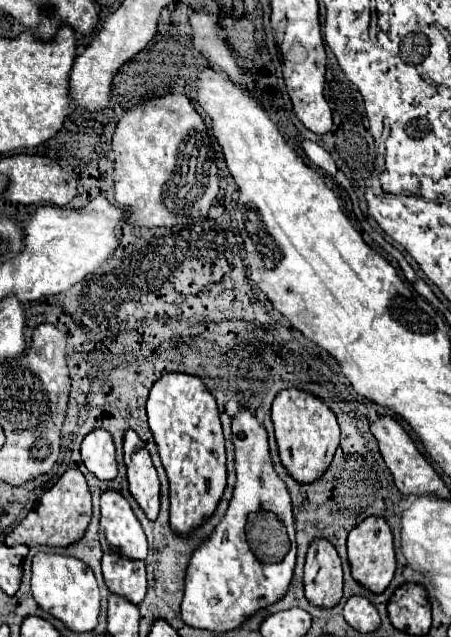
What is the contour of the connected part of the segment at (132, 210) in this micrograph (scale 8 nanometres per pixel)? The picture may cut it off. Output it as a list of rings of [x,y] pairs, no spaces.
[[[167,94],[159,98],[161,106],[141,104],[127,110],[117,122],[113,134],[115,152],[115,200],[127,212],[129,220],[137,226],[175,226],[183,218],[203,218],[219,194],[219,176],[215,164],[213,136],[209,134],[205,120],[197,114],[191,100],[185,94]]]

